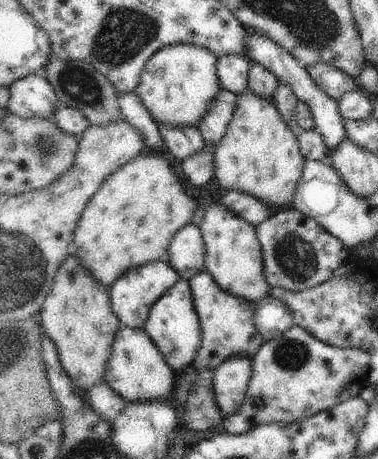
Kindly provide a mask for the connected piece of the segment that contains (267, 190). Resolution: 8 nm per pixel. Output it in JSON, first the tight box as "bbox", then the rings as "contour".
{"bbox":[215,89,308,211],"contour":[[[250,89],[240,95],[235,115],[229,133],[215,152],[217,185],[228,192],[251,193],[278,211],[294,207],[297,188],[308,162],[300,146],[299,136],[283,119],[276,101],[269,101]]]}

